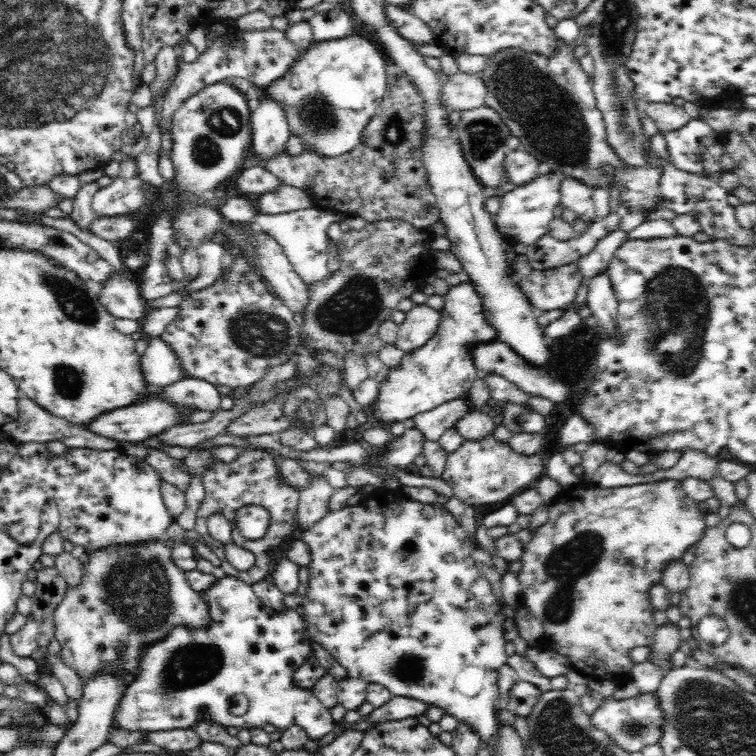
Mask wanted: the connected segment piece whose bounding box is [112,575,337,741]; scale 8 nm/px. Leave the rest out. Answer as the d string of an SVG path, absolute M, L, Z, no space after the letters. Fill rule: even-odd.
M226 575L223 578L218 578L208 590L200 591L200 597L204 599L204 603L208 603L208 613L210 613L210 624L206 628L186 628L185 626L176 626L172 628L172 632L160 640L160 642L154 642L150 646L144 646L140 650L140 672L136 674L136 677L127 685L123 692L122 700L115 711L115 718L112 728L120 728L126 732L158 732L175 729L192 729L198 722L198 719L212 720L212 723L220 724L224 727L236 727L239 729L255 729L261 728L266 724L271 724L276 727L278 731L286 731L290 726L297 725L298 727L306 731L308 739L313 741L328 740L333 736L333 730L337 723L332 718L330 710L325 708L314 694L314 691L310 688L300 687L300 685L294 684L294 672L302 664L309 660L311 656L310 645L305 639L304 632L307 630L306 619L300 616L296 609L288 608L274 610L266 606L260 598L255 595L251 585L242 581L235 576ZM240 700L246 700L246 714L242 716L236 716L232 714L232 708L238 706Z

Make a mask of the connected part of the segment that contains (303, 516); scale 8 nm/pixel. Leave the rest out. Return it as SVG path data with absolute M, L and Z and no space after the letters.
M314 474L309 483L299 490L297 509L298 535L307 528L313 527L323 516L326 516L330 498L334 494L332 487L324 476Z

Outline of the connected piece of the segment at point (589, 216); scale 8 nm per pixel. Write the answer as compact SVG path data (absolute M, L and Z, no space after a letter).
M567 177L560 181L561 204L573 210L585 223L592 223L596 218L592 187L576 178Z

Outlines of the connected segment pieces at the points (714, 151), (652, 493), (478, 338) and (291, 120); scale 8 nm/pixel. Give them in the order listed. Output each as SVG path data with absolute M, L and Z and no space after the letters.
M692 118L684 126L665 133L671 162L676 168L694 174L723 172L723 137L706 121Z
M660 479L642 484L630 484L630 486L617 486L616 488L601 488L586 486L583 494L577 498L570 497L567 502L553 503L549 508L549 518L546 523L535 529L530 535L532 539L524 547L520 558L522 568L517 575L522 586L521 602L530 614L533 614L543 626L541 640L546 640L548 649L555 650L566 656L571 662L572 669L589 680L613 680L614 678L628 674L634 663L630 659L630 650L636 646L649 646L654 644L655 628L652 608L648 592L652 584L658 584L662 580L663 570L671 561L681 559L687 548L694 545L703 537L705 528L705 512L698 510L698 502L684 494L681 480Z
M469 281L452 287L443 297L445 304L440 310L441 320L436 334L424 346L405 354L400 368L390 369L386 379L379 384L378 396L371 404L371 424L403 422L457 397L464 397L472 382L481 376L474 365L471 348L497 340L497 332L486 322L482 297Z
M360 35L312 43L284 76L261 88L261 96L252 104L253 154L259 160L274 158L284 152L290 134L300 137L304 149L328 158L350 152L360 144L366 124L384 98L387 65L384 51Z

